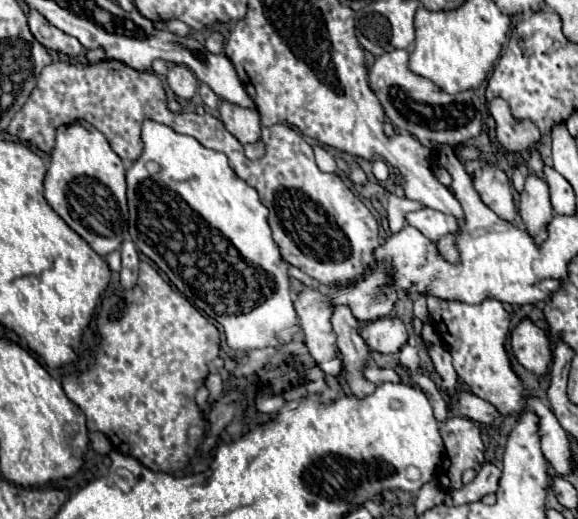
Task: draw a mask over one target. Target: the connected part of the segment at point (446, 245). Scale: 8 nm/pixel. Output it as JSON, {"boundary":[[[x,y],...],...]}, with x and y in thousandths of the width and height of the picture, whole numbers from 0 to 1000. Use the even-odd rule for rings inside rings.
{"boundary":[[[784,451],[766,455],[766,459],[756,466],[763,489],[766,489],[777,505],[791,505],[791,501],[794,501],[794,486],[787,482],[787,470],[784,470],[784,466],[787,466],[787,455],[784,455]]]}

